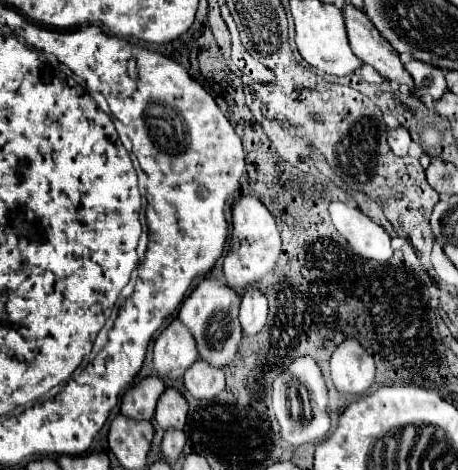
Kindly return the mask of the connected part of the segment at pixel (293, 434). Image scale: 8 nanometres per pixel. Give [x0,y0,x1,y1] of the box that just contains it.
[273,357,329,447]

